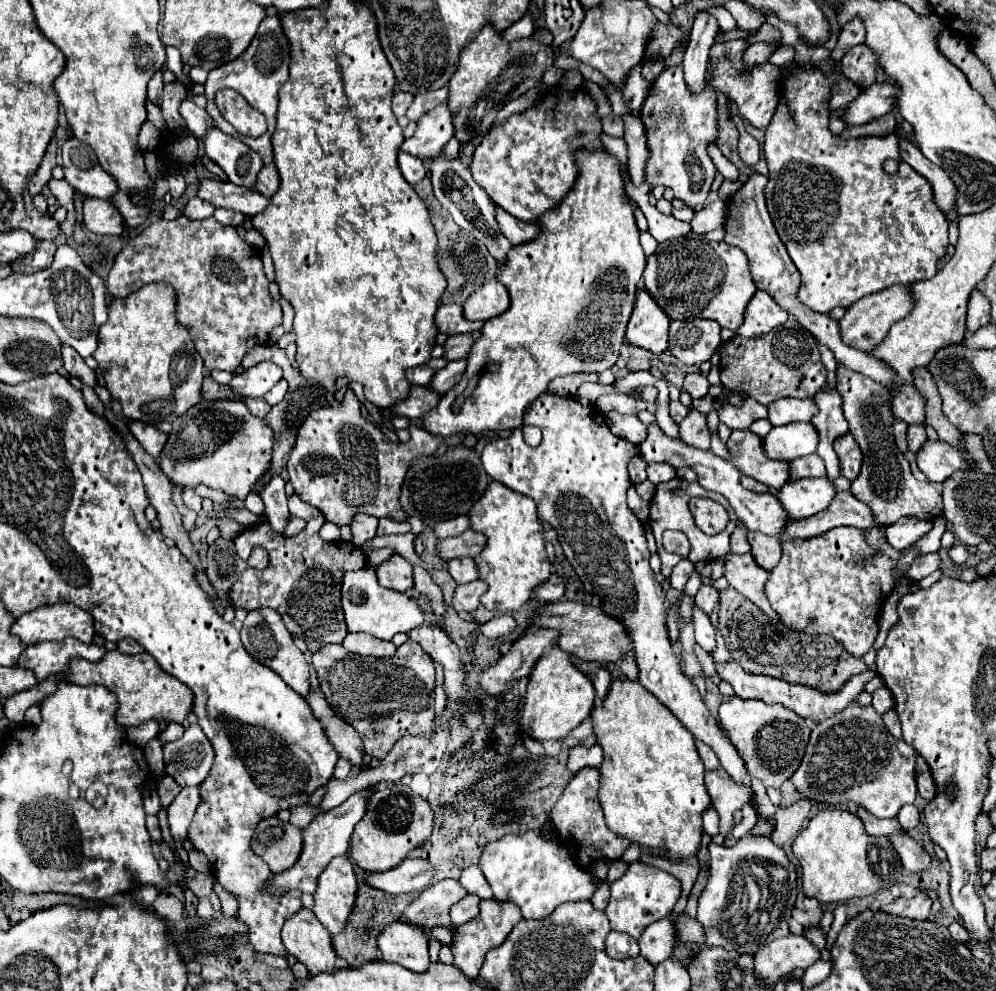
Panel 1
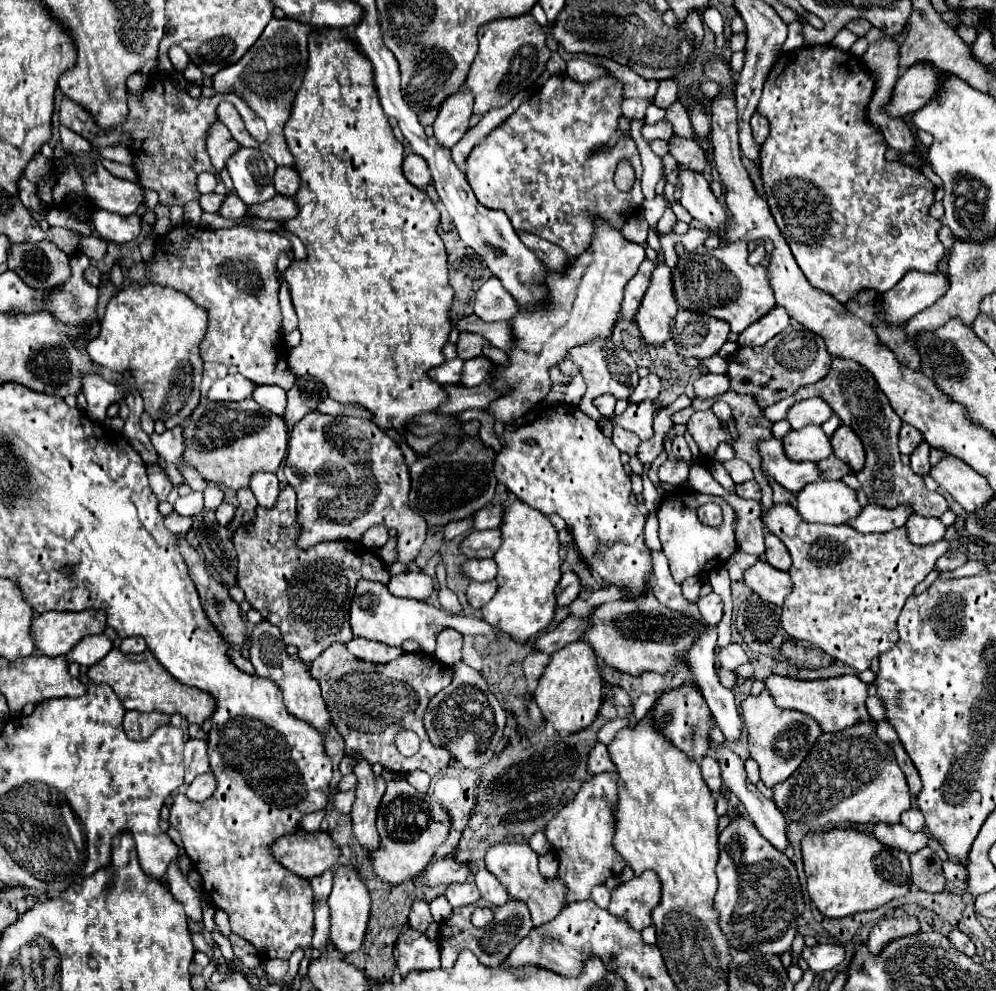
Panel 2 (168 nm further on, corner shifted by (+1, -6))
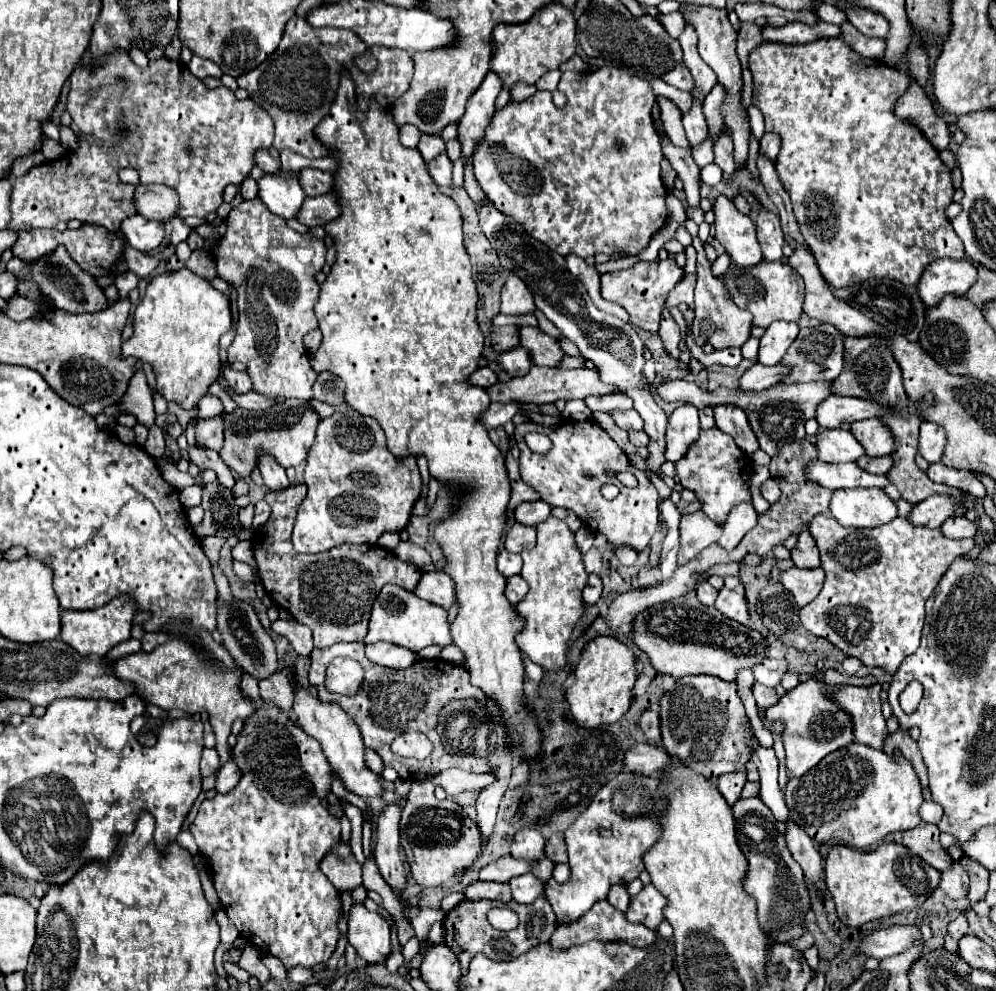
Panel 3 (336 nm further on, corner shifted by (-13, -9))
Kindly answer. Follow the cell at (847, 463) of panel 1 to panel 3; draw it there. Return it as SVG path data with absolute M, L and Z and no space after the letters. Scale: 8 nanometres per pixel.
M878 418L854 422L852 434L866 448L868 456L886 456L894 452L894 438L890 436L890 428L886 428L886 424L882 424Z

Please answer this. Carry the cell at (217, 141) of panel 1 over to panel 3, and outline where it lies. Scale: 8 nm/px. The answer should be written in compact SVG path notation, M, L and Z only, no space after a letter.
M284 170L280 174L266 174L258 180L260 200L268 206L272 214L282 216L284 220L296 218L298 208L302 206L306 194L294 178L294 170Z

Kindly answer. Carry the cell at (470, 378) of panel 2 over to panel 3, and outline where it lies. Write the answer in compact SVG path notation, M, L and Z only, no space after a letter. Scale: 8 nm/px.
M518 346L510 352L502 352L500 354L500 368L504 368L510 376L524 376L532 364L530 364L530 352L526 352L526 348Z

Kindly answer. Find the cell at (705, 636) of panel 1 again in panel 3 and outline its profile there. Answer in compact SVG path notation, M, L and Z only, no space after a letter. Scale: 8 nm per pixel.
M766 658L762 664L752 668L756 682L776 688L782 682L782 676L788 672L788 662L784 658Z

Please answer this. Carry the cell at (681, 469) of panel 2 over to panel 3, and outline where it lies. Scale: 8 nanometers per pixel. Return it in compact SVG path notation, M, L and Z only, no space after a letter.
M718 428L700 430L700 438L676 462L676 472L680 476L680 484L696 494L702 502L702 512L706 512L706 516L710 516L716 524L724 524L734 506L742 502L752 504L752 460L726 432L720 432Z

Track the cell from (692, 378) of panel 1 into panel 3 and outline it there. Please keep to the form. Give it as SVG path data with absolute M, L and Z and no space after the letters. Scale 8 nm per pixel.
M754 364L740 380L738 386L744 390L766 390L778 382L782 382L782 376L786 376L790 368L786 364L776 364L776 366L764 366L764 364Z

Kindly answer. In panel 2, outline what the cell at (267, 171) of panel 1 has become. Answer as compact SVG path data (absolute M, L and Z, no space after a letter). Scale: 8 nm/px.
M278 167L276 175L274 175L274 187L276 187L276 193L280 193L284 197L294 197L300 187L300 177L298 177L296 169L294 167Z

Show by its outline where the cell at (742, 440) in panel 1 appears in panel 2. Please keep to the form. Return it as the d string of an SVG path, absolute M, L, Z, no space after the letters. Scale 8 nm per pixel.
M772 437L768 441L760 441L760 445L756 445L756 447L760 449L760 469L762 469L764 477L774 479L790 493L798 493L804 485L820 479L816 463L790 461L784 455L780 439Z

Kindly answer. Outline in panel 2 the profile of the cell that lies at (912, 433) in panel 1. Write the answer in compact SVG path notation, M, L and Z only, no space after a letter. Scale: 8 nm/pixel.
M922 441L922 443L914 449L914 453L910 455L910 467L912 467L914 473L918 473L918 475L926 475L926 473L930 471L928 453L930 453L930 449L928 449L928 443L926 443L926 441Z

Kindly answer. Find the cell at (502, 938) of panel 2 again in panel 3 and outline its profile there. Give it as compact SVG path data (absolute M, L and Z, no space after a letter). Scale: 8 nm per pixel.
M540 896L536 902L532 904L518 904L518 902L510 902L506 904L510 910L514 910L518 916L520 916L520 924L518 928L510 930L510 932L502 932L502 930L496 930L490 926L486 914L490 908L496 908L498 902L488 902L488 900L464 900L460 902L456 908L452 908L446 918L444 918L444 944L448 944L452 948L452 952L456 954L460 966L462 966L462 974L468 972L468 964L470 964L470 958L474 958L478 952L486 954L490 960L494 962L504 962L504 960L514 960L518 958L520 954L528 952L530 948L542 944L542 942L548 942L554 928L558 926L556 922L556 916L552 912L552 906L550 902Z

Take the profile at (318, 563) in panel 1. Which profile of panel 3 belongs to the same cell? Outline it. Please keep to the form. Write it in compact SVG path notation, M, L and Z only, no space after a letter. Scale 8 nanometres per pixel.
M294 484L282 492L268 492L264 498L272 508L272 516L252 538L262 586L278 608L288 610L300 624L306 624L312 630L316 648L362 640L368 632L370 608L382 586L398 584L406 586L406 590L414 590L422 576L422 568L406 564L396 556L392 558L392 552L376 544L342 544L314 556L294 552L290 542L292 524L304 498L306 484Z

